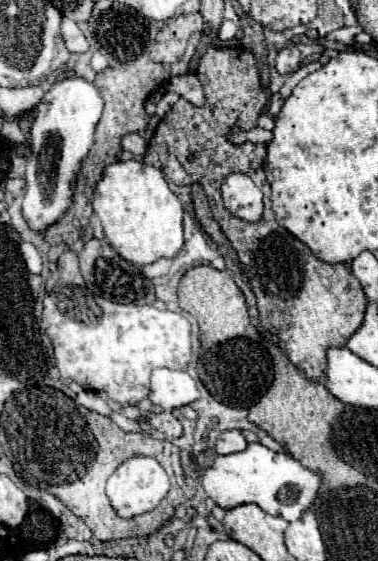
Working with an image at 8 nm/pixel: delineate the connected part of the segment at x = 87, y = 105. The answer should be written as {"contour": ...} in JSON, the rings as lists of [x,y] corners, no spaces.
{"contour":[[[76,76],[52,84],[36,106],[36,118],[30,130],[32,156],[28,158],[26,196],[22,204],[24,218],[32,230],[42,232],[46,226],[58,222],[58,218],[64,216],[66,206],[70,206],[70,182],[74,182],[82,158],[90,152],[102,108],[104,100],[96,84]]]}

